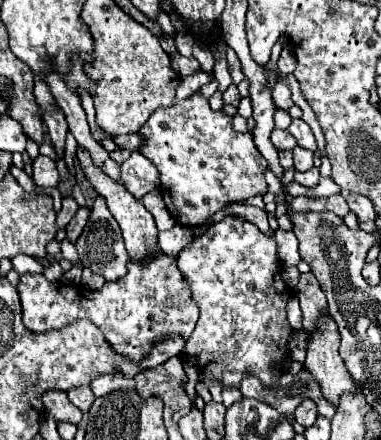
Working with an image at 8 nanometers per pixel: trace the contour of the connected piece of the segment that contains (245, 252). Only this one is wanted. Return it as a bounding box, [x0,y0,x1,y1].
[177,216,293,388]

